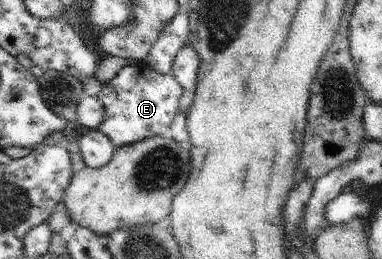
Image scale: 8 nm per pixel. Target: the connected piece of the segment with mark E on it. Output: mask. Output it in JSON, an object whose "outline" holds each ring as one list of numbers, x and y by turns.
{"outline":[[146,62,126,65,99,92,106,118,98,130,120,148,158,135,166,136,177,115,182,93,183,88,173,75,158,74]]}

